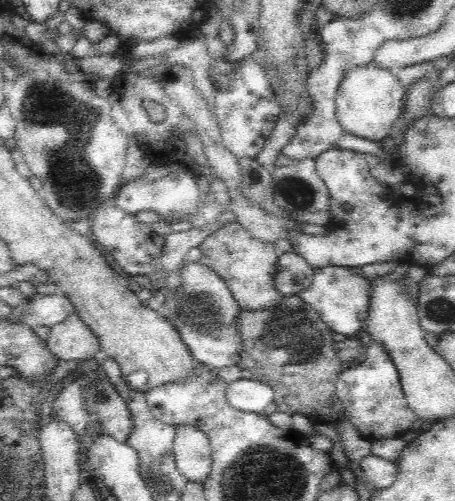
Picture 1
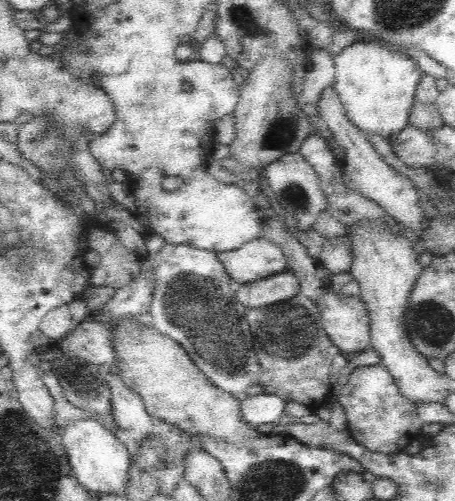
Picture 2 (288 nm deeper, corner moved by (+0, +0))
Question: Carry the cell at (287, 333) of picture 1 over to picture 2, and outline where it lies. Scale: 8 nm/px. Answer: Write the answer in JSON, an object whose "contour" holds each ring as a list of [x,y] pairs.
{"contour":[[[298,294],[280,304],[246,308],[246,320],[252,326],[252,348],[260,362],[258,384],[264,386],[268,394],[286,400],[286,404],[298,402],[310,408],[322,406],[326,394],[330,394],[332,362],[340,354],[340,348],[332,344],[322,328],[322,314],[316,302]]]}

